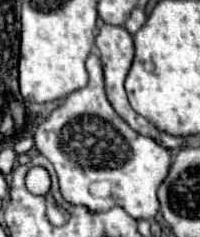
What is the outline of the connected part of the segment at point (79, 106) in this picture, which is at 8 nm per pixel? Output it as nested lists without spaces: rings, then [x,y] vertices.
[[[95,54],[87,58],[87,72],[89,72],[89,84],[81,90],[71,92],[63,100],[63,104],[55,108],[51,116],[39,124],[35,132],[35,146],[55,166],[55,172],[59,176],[59,188],[67,202],[87,206],[91,212],[109,210],[111,206],[121,206],[135,220],[141,218],[151,220],[159,212],[157,190],[169,174],[171,152],[165,146],[157,144],[153,138],[137,134],[123,118],[117,116],[117,112],[113,110],[113,106],[105,96],[103,70]]]

